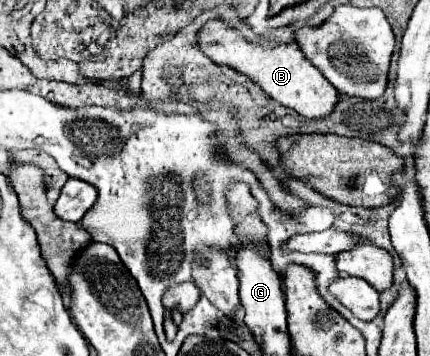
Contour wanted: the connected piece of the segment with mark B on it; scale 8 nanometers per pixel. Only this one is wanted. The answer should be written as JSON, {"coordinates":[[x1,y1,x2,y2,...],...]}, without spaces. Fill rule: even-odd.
{"coordinates":[[214,18,208,20,196,34,196,42,202,54,206,54,214,64,228,66,252,82,256,82,272,100,280,102,286,108,296,110,308,118,320,118,330,114,334,102,338,102,338,92,326,78,320,74,316,66,312,66,296,44,276,44,276,46,262,46,256,42,246,40,238,28,230,22]]}

